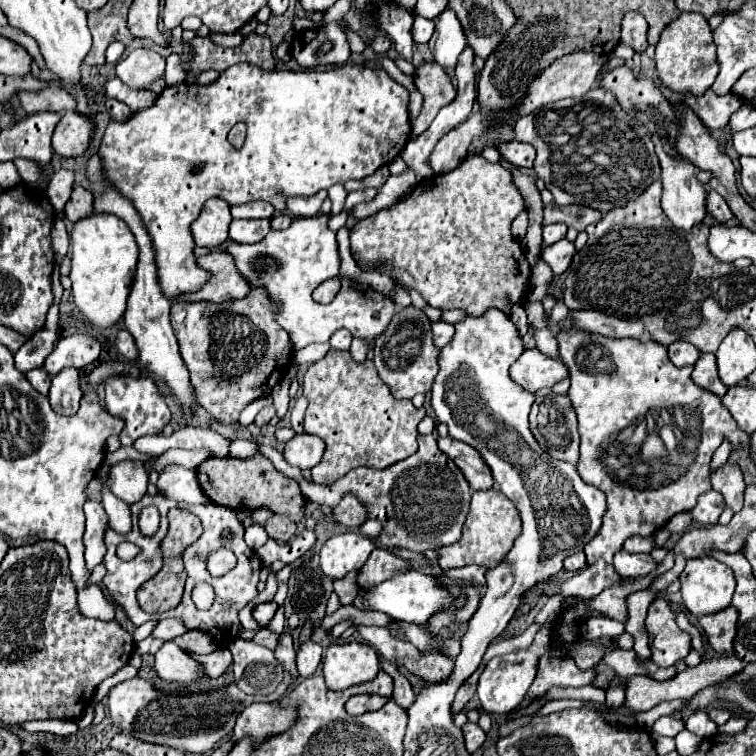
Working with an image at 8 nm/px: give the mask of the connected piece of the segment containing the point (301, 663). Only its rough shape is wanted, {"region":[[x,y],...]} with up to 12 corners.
{"region":[[304,641],[298,649],[298,673],[314,675],[322,659],[322,647]]}

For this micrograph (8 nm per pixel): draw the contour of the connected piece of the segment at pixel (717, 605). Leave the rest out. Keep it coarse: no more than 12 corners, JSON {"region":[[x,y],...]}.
{"region":[[714,557],[692,559],[680,575],[688,613],[732,603],[734,573]]}

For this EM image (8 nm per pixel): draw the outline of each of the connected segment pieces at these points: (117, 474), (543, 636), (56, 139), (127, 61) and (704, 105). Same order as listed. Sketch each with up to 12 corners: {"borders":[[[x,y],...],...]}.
{"borders":[[[142,461],[112,465],[108,485],[132,505],[146,495]],[[550,633],[524,653],[486,663],[478,699],[486,713],[510,713],[536,677]],[[74,111],[62,115],[52,135],[60,157],[82,155],[92,123]],[[134,49],[116,63],[116,75],[132,89],[164,75],[166,59]],[[686,93],[684,103],[710,129],[728,125],[728,117],[742,105],[728,93],[716,97]]]}

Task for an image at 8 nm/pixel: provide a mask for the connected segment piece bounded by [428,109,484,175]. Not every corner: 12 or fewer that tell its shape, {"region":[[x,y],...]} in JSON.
{"region":[[484,109],[446,133],[428,165],[434,175],[464,161],[474,137],[484,135]]}

